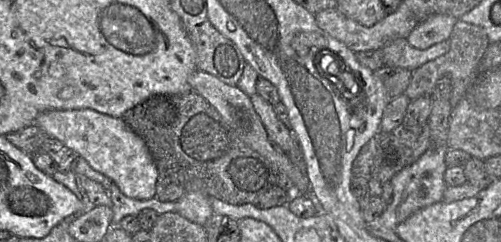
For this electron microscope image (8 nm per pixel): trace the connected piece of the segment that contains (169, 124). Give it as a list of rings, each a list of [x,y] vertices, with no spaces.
[[[188,90],[181,94],[151,95],[136,106],[127,110],[120,118],[134,133],[136,133],[144,140],[157,168],[155,197],[162,202],[176,202],[179,198],[187,193],[199,192],[208,197],[216,198],[233,205],[243,205],[247,203],[255,204],[256,199],[261,194],[263,194],[272,186],[277,185],[277,176],[279,174],[277,169],[272,166],[272,164],[267,159],[243,143],[232,131],[230,131],[217,110],[211,106],[201,95],[193,90]]]

